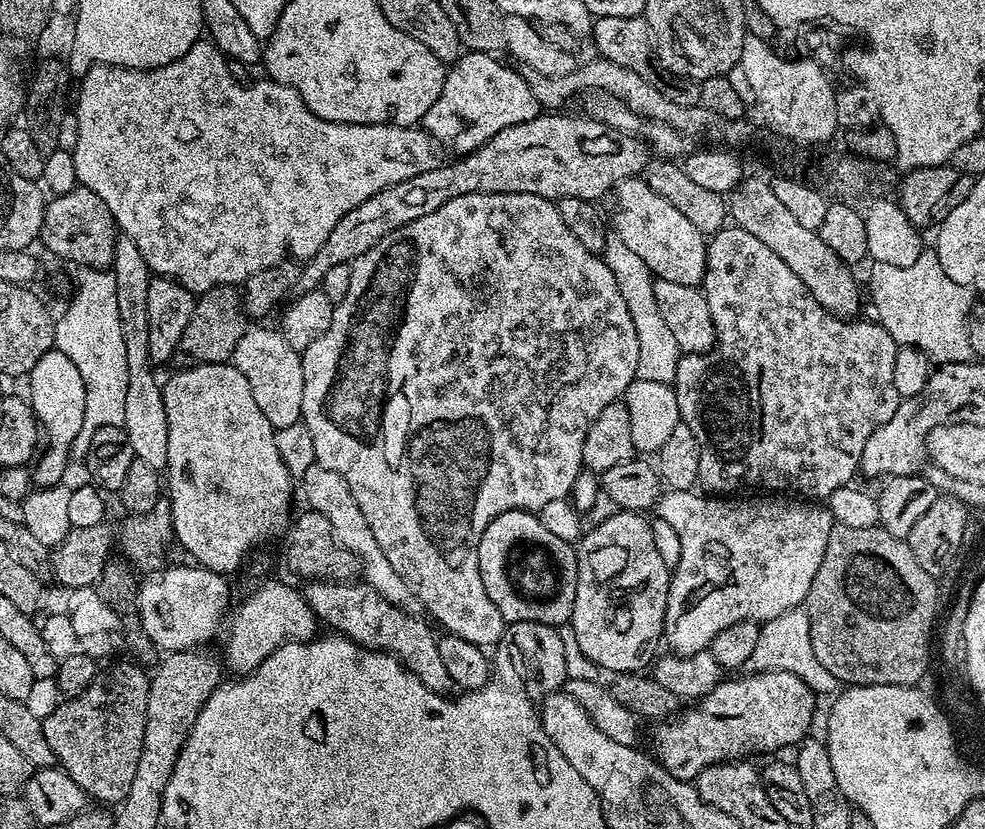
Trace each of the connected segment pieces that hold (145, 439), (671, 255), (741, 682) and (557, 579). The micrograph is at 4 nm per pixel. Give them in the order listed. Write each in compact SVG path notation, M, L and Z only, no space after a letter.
M126 235L116 239L114 258L110 271L116 282L116 300L118 323L126 345L126 366L128 386L124 409L125 422L130 446L133 447L137 460L152 462L157 469L165 469L169 458L169 426L166 418L163 387L154 376L154 366L149 358L149 314L146 311L149 282L152 273L146 266L145 258L138 251L138 246Z
M632 177L616 184L608 202L608 216L613 231L621 238L623 245L646 264L653 277L684 286L699 287L703 283L707 252L705 235L666 198L659 197L651 190L645 179Z
M786 671L740 675L744 676L737 680L721 679L695 706L653 727L651 755L674 778L692 782L710 764L740 762L755 752L776 752L807 737L818 700L802 679Z
M531 512L498 514L480 539L478 566L490 602L498 606L498 614L502 614L508 624L538 622L564 626L571 621L574 594L578 590L576 549L550 534L539 515Z

